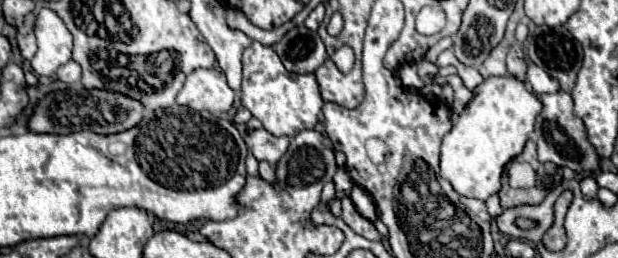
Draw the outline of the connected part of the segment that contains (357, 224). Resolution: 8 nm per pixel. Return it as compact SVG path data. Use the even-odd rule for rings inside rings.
M348 196L342 198L342 220L344 220L356 234L360 234L360 236L364 236L364 238L368 238L368 240L380 240L380 234L378 234L378 230L374 228L374 224L372 224L370 220L362 218L362 216L356 212L356 208L354 208L354 204L352 204L352 200L350 200Z

